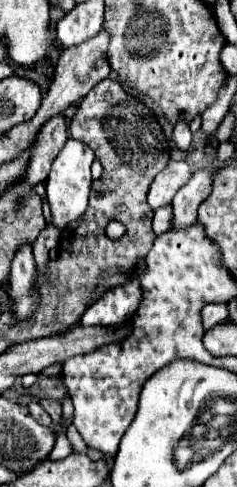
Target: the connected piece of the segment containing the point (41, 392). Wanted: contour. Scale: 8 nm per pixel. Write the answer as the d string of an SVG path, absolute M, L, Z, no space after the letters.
M40 375L38 381L30 387L30 395L34 399L56 399L62 401L66 397L66 385L60 377L44 377Z

